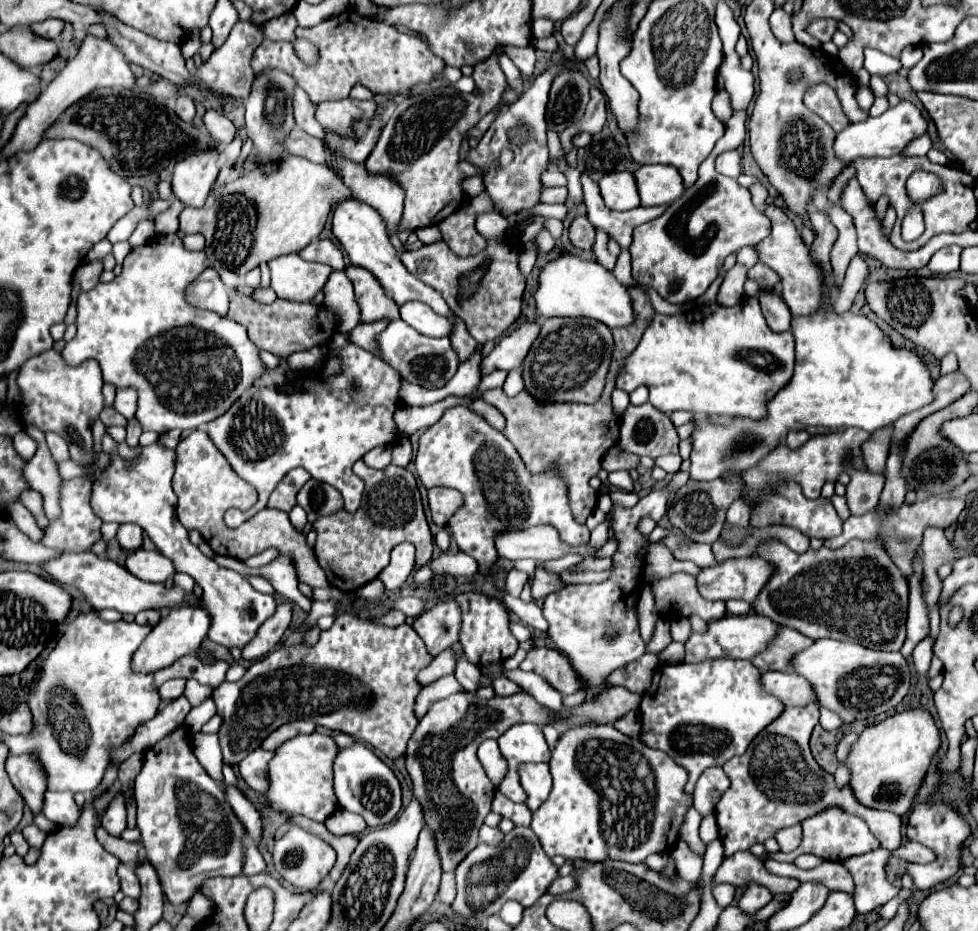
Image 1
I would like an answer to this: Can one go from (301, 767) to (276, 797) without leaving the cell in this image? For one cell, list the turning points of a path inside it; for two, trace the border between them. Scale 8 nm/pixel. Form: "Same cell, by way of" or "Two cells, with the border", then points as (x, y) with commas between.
Same cell, by way of (297, 786)

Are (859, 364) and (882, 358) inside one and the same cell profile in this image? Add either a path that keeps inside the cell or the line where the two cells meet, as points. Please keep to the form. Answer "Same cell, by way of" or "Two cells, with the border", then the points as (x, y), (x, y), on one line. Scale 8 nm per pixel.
Same cell, by way of (871, 358)

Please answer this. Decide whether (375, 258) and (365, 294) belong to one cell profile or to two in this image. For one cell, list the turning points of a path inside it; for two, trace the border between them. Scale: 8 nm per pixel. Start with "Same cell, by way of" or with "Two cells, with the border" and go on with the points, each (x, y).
Two cells, with the border (351, 264), (368, 270), (378, 280), (382, 289), (399, 306)

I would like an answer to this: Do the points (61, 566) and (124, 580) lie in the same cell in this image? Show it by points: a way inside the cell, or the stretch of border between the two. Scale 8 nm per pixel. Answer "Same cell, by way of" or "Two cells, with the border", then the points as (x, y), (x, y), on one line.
Same cell, by way of (67, 574), (118, 582)

